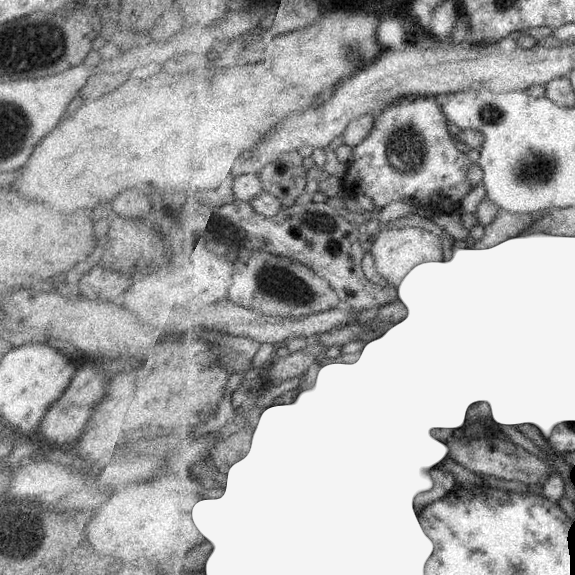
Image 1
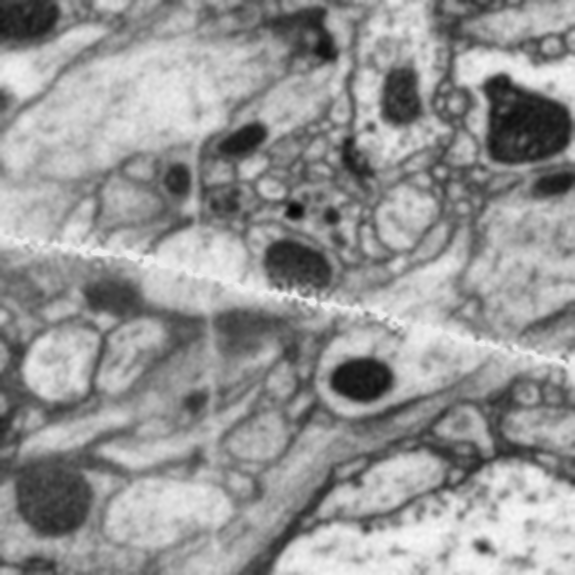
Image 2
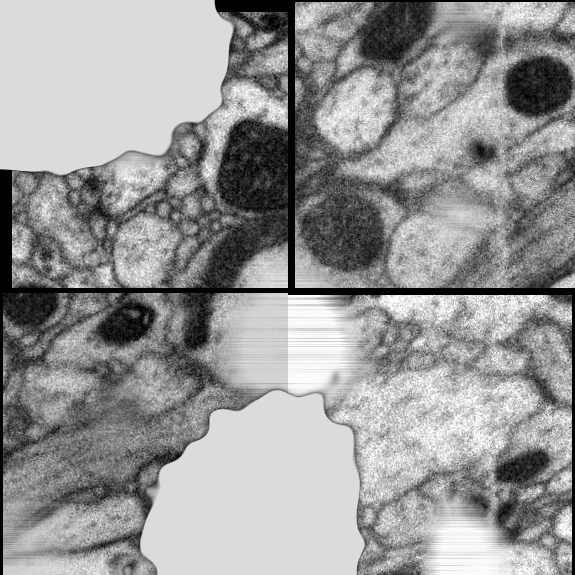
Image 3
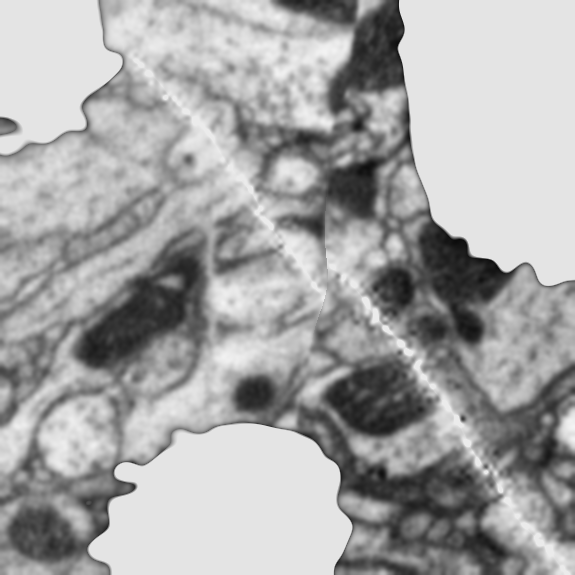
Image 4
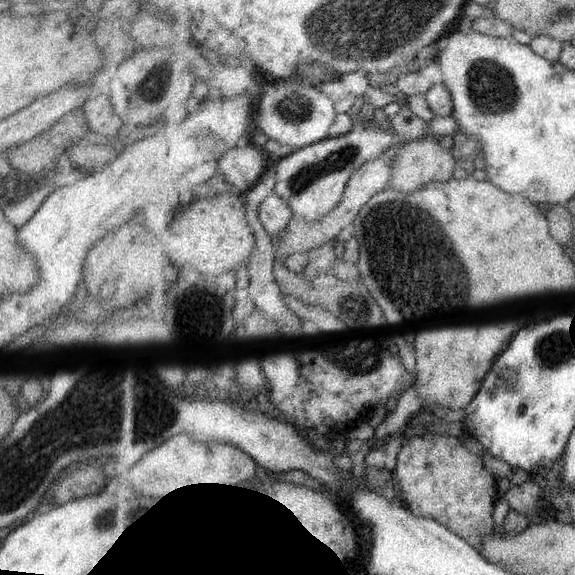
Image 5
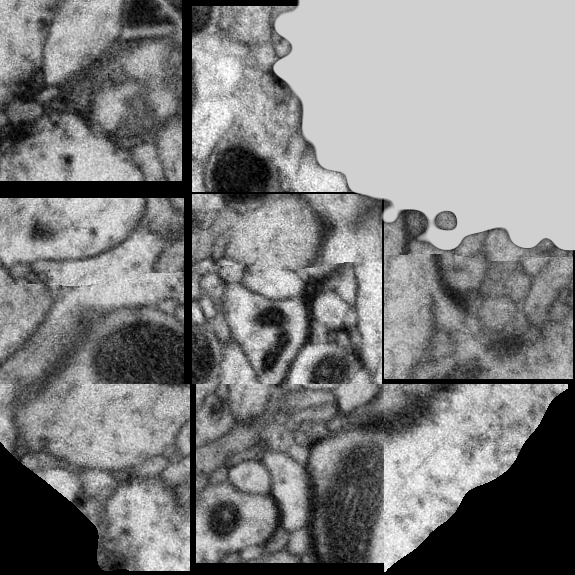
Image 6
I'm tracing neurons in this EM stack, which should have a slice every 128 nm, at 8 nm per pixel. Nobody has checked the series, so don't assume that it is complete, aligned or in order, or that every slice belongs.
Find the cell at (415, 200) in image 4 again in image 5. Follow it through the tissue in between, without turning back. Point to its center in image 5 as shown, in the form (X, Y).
(418, 163)

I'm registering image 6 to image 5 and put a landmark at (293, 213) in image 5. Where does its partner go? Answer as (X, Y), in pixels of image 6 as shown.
(268, 300)

